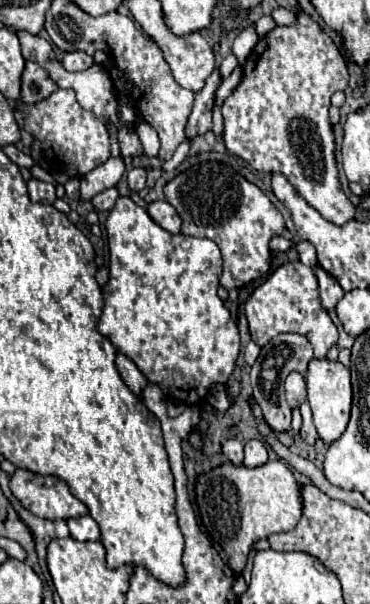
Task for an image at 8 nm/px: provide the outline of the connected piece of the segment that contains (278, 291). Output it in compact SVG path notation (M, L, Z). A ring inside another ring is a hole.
M288 262L276 268L264 284L260 284L246 302L246 318L250 326L252 340L262 348L272 338L284 332L296 332L310 340L316 358L326 358L326 352L336 346L338 330L330 320L328 312L322 308L318 298L318 282L312 268L300 262Z

